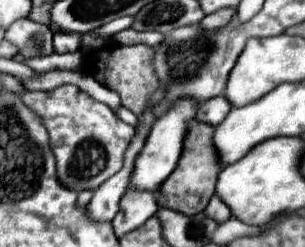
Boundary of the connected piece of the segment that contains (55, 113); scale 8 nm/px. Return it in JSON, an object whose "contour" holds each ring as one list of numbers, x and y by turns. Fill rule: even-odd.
{"contour":[[61,85,49,93,23,91,17,97,43,121,57,161,57,179,71,191,95,191,123,167,123,157,135,129,115,117,115,113,79,91,75,85]]}

